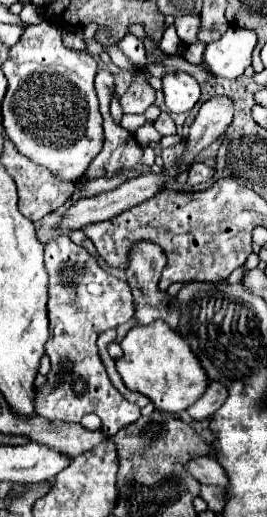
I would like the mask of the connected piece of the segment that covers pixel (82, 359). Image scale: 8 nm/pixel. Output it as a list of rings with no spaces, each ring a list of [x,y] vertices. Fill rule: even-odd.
[[[61,234],[55,240],[45,244],[45,268],[49,274],[49,340],[45,344],[45,352],[51,360],[51,370],[43,386],[37,386],[37,398],[33,398],[37,406],[37,414],[47,420],[65,420],[79,422],[85,414],[97,414],[101,418],[101,432],[113,436],[117,430],[135,422],[139,414],[139,406],[131,404],[123,398],[123,394],[111,384],[107,370],[97,352],[97,338],[109,328],[117,328],[133,318],[133,294],[127,282],[117,280],[109,272],[105,272],[93,256],[87,254],[83,246],[77,246],[69,240],[69,236]]]

